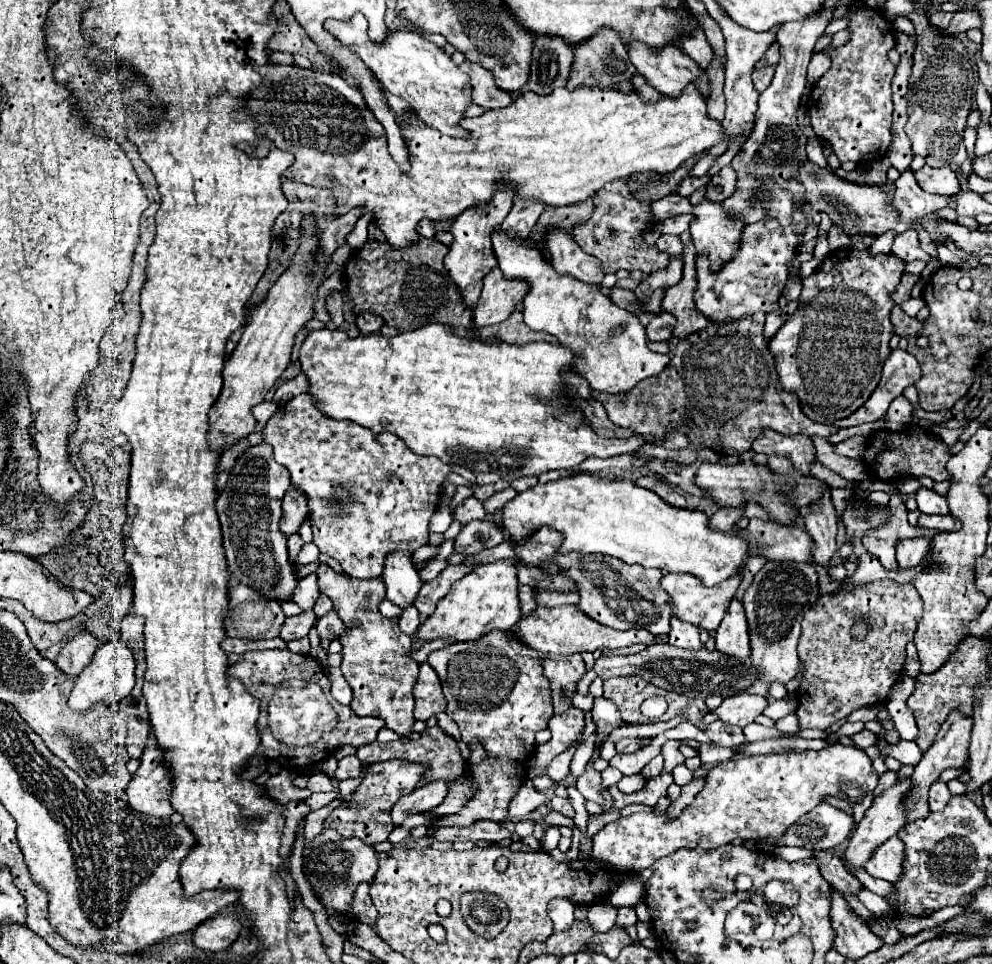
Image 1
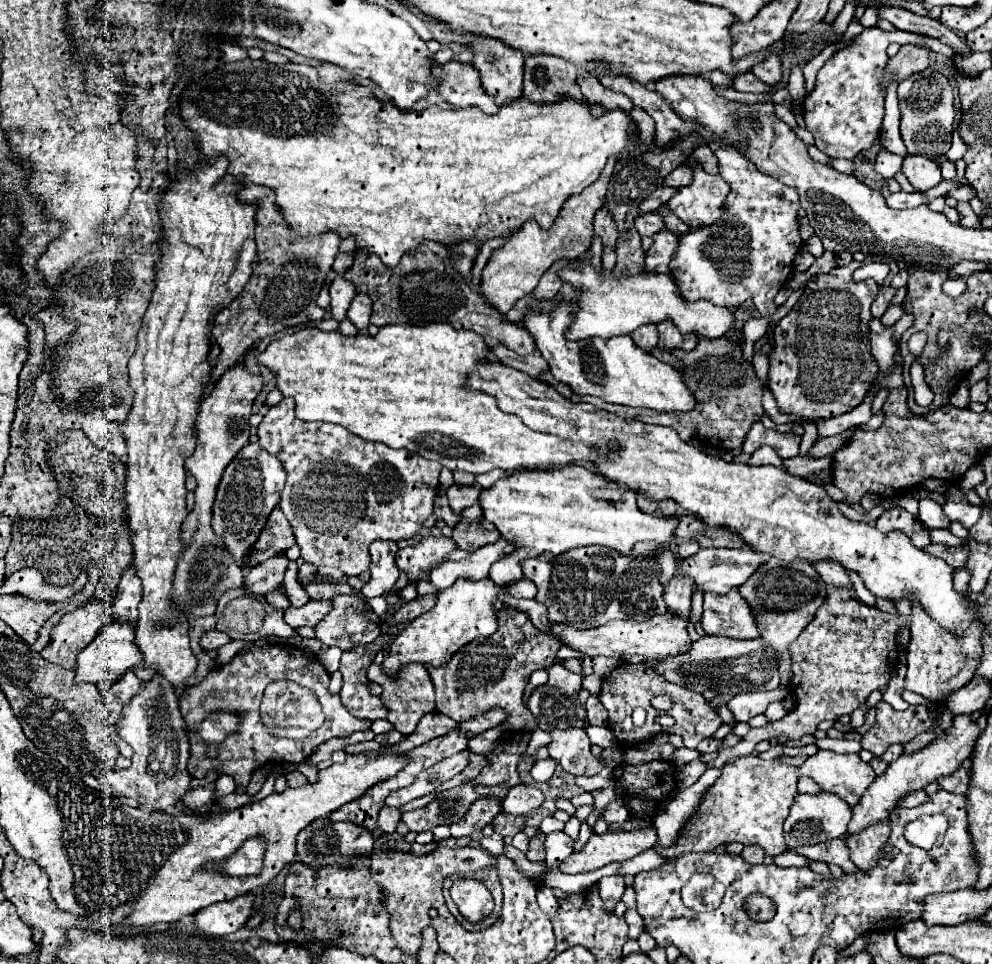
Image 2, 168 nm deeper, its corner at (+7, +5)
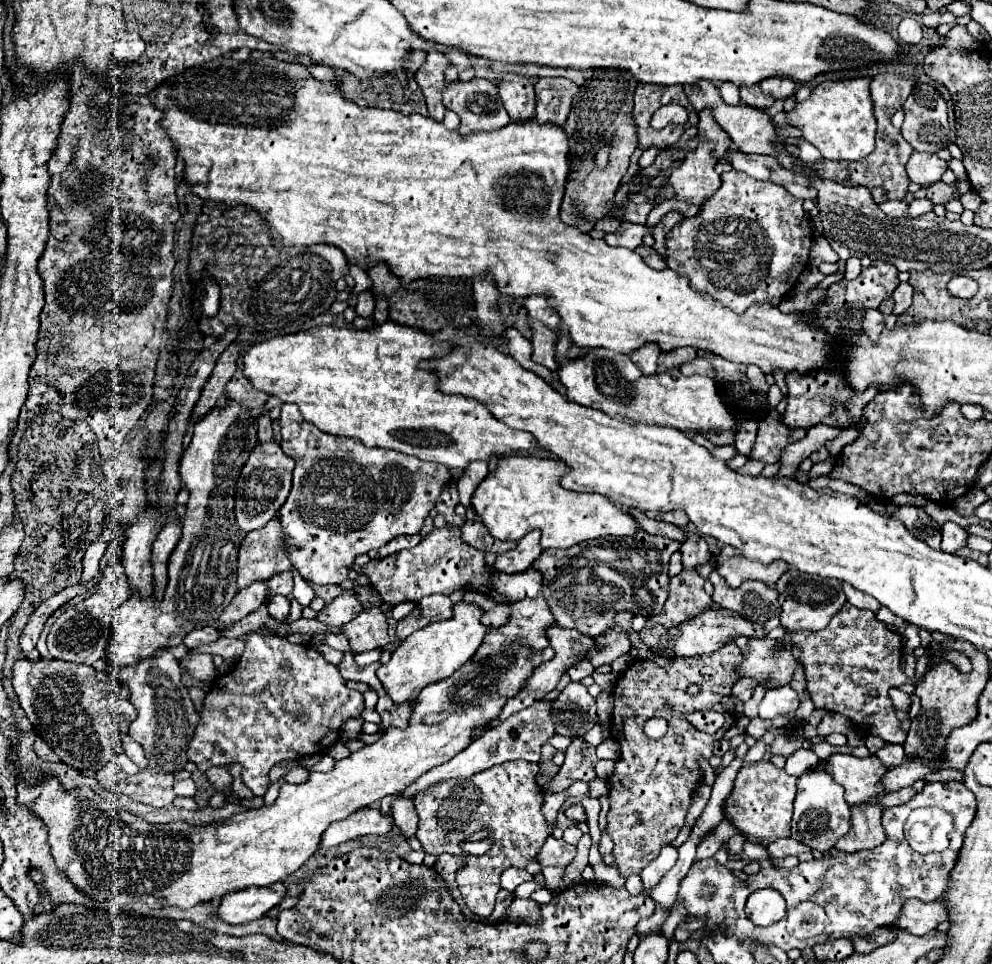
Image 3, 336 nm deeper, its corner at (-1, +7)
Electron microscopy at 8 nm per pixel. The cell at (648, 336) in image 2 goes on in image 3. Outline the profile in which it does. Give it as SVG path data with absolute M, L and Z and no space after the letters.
M646 344L646 348L640 348L640 352L632 352L630 360L642 370L644 376L652 376L658 366L658 354L656 344Z

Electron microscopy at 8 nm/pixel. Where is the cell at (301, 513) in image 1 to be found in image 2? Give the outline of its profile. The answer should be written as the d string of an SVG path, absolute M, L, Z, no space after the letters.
M276 506L272 510L272 514L268 516L268 522L260 534L260 542L256 542L256 546L254 546L254 552L250 556L252 562L248 562L248 566L264 562L264 560L272 558L272 554L286 552L292 544L294 544L292 526L284 518L280 506Z

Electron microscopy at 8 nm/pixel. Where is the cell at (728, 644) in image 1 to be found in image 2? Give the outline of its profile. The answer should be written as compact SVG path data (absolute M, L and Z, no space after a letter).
M732 590L724 596L704 594L702 628L706 634L726 636L734 640L760 638L752 612L748 610L748 602L744 602L738 590Z

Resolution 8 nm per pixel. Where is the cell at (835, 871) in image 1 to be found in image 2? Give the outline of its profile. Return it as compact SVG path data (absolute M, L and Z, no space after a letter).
M784 852L780 856L774 856L774 862L780 866L810 866L812 864L812 860L796 852Z

